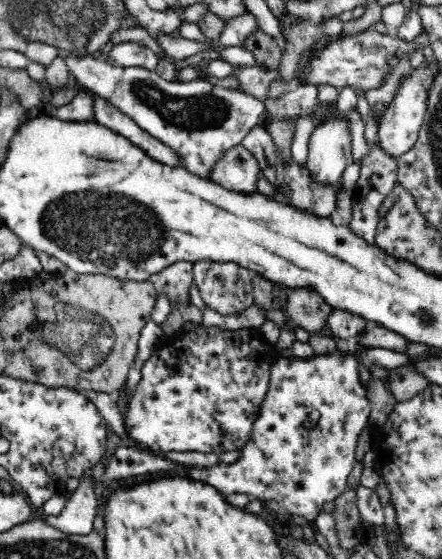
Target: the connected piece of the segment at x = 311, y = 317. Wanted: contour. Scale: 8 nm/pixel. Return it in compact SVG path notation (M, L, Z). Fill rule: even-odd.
M294 286L288 294L288 316L306 332L320 332L334 310L314 286Z

